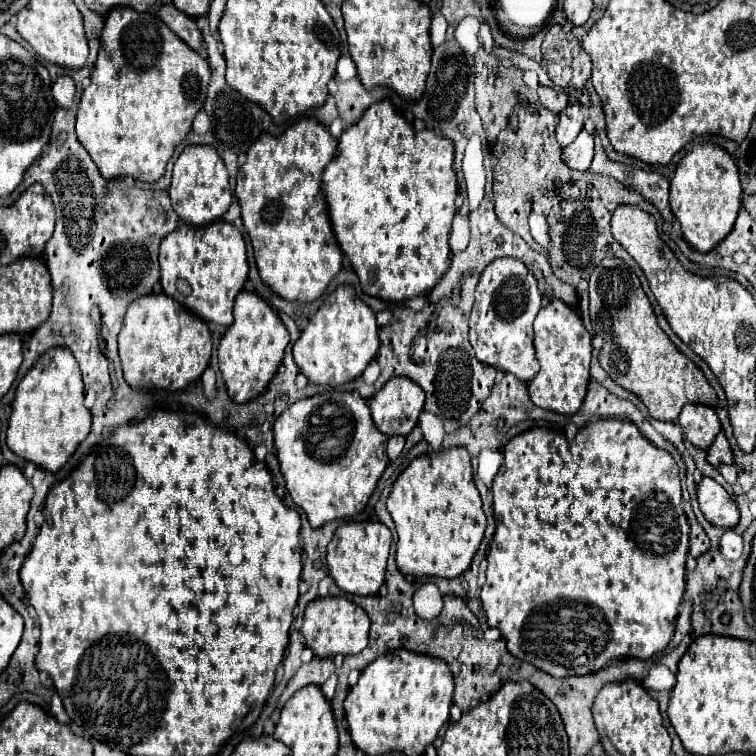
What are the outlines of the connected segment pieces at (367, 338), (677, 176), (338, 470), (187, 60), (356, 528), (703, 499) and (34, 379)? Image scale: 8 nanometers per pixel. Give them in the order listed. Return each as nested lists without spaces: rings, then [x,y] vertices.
[[[339,285],[311,317],[309,325],[301,331],[293,345],[293,359],[301,373],[315,385],[343,385],[365,371],[379,349],[379,327],[375,313],[353,291],[351,285]]]
[[[713,143],[695,145],[677,165],[671,177],[669,205],[681,225],[685,239],[699,253],[715,249],[735,225],[741,209],[741,183],[739,171],[729,153]]]
[[[327,391],[295,401],[287,411],[277,417],[273,425],[273,435],[287,491],[293,501],[307,513],[309,525],[313,529],[329,521],[361,513],[389,463],[385,453],[389,437],[375,427],[369,405],[357,391]]]
[[[115,7],[105,19],[99,57],[91,73],[91,85],[83,91],[77,109],[77,137],[99,167],[101,175],[117,179],[129,175],[153,183],[163,177],[175,147],[191,131],[193,117],[205,103],[209,85],[209,63],[185,41],[181,41],[157,15],[139,13],[131,7]]]
[[[363,521],[363,523],[343,523],[329,547],[327,547],[327,567],[329,575],[337,583],[337,587],[351,595],[375,595],[385,581],[385,567],[391,549],[391,531],[379,521]]]
[[[703,477],[697,485],[697,497],[705,519],[715,527],[731,529],[739,523],[739,509],[733,497],[711,477]]]
[[[51,347],[17,387],[7,427],[9,449],[41,469],[51,473],[59,471],[87,437],[91,427],[91,413],[83,405],[83,399],[81,371],[73,353],[63,347]]]

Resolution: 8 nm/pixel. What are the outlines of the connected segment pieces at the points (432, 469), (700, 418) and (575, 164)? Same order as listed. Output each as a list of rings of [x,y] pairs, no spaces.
[[[465,447],[413,459],[393,483],[387,509],[399,535],[397,569],[413,577],[459,577],[471,565],[487,527]]]
[[[687,403],[679,415],[679,423],[685,437],[699,449],[707,449],[713,443],[715,435],[721,431],[715,409],[699,403]]]
[[[581,131],[575,141],[567,147],[563,147],[563,163],[569,169],[587,171],[593,159],[593,135],[589,131]]]

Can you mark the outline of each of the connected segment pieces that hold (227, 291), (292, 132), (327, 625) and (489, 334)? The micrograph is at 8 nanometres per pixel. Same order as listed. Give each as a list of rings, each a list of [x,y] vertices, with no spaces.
[[[215,221],[207,227],[191,227],[181,225],[173,233],[169,233],[159,247],[159,265],[161,265],[161,285],[163,293],[171,299],[183,303],[187,311],[199,315],[205,323],[219,323],[229,327],[233,323],[233,301],[235,295],[243,289],[243,283],[247,279],[247,255],[245,255],[245,241],[239,229],[225,221]]]
[[[301,119],[279,137],[263,133],[249,147],[247,161],[237,175],[235,195],[241,203],[243,225],[255,249],[255,261],[261,281],[287,301],[315,301],[341,269],[343,253],[335,241],[335,235],[331,233],[327,203],[321,193],[321,177],[327,163],[335,157],[335,151],[337,139],[331,137],[327,127],[323,127],[317,119]]]
[[[323,597],[315,599],[305,609],[305,621],[301,627],[305,643],[319,657],[341,655],[357,655],[367,647],[369,635],[369,617],[367,613],[345,597]]]
[[[495,259],[489,263],[477,283],[475,305],[469,317],[469,341],[477,359],[529,383],[539,373],[533,349],[533,321],[539,309],[541,293],[537,289],[537,279],[519,259]]]

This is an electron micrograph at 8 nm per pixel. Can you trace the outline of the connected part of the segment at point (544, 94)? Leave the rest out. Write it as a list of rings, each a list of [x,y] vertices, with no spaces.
[[[539,85],[537,93],[539,93],[539,101],[541,101],[541,105],[543,105],[545,109],[553,111],[553,113],[559,113],[559,111],[563,111],[563,109],[567,107],[567,103],[569,103],[569,97],[567,97],[567,93],[563,93],[563,91],[557,91],[557,89],[553,89],[553,87]]]

